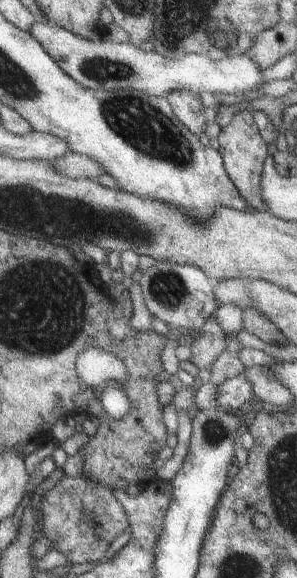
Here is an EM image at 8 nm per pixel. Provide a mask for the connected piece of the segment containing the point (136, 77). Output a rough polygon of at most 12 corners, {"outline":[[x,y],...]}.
{"outline":[[47,21],[29,32],[89,89],[241,96],[264,84],[245,53],[167,58]]}

